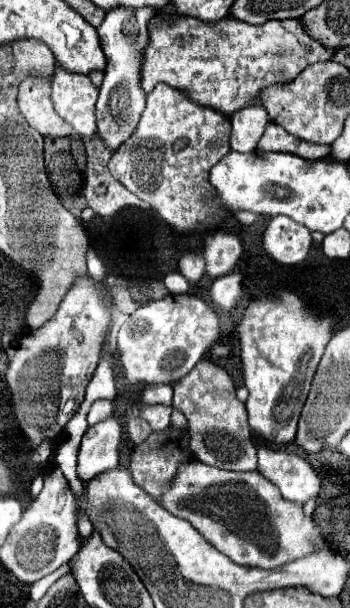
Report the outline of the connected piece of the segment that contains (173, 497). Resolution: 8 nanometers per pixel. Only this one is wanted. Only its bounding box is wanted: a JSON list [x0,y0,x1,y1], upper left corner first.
[160,460,322,568]

